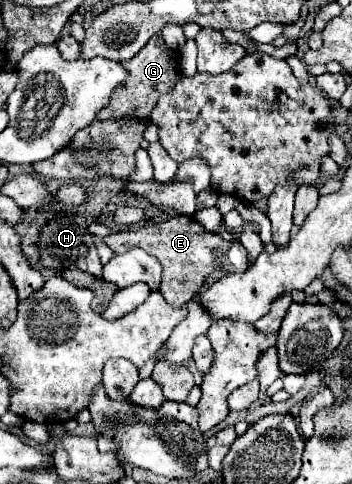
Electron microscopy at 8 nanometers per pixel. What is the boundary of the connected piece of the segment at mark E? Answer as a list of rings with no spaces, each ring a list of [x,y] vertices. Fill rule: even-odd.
[[[176,215],[168,221],[144,225],[138,231],[116,233],[104,239],[114,253],[122,253],[130,247],[142,247],[146,253],[154,255],[162,265],[160,293],[172,307],[186,305],[192,299],[192,295],[200,289],[204,279],[212,273],[212,269],[226,267],[230,271],[246,271],[248,267],[246,249],[238,241],[224,241],[220,235],[206,231],[196,219],[190,221],[186,215]]]

